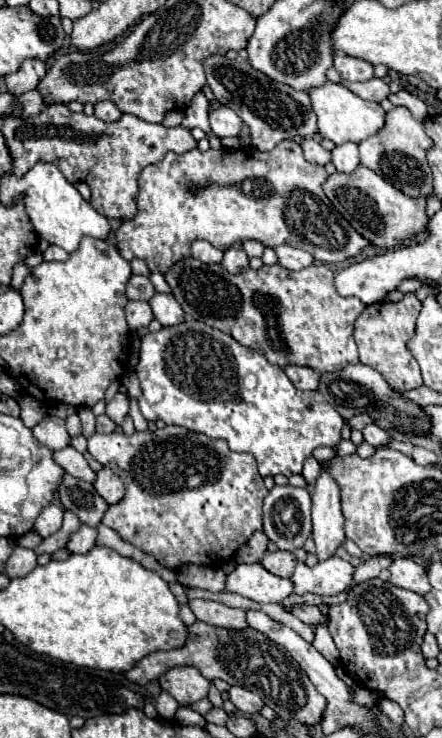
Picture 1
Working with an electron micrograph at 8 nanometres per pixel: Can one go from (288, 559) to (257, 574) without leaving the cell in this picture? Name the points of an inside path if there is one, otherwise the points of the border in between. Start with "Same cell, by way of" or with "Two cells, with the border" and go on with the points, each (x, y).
Two cells, with the border (261, 562), (261, 565), (263, 565), (263, 567), (265, 567), (265, 569), (267, 569), (269, 573), (277, 575), (277, 577), (291, 578)

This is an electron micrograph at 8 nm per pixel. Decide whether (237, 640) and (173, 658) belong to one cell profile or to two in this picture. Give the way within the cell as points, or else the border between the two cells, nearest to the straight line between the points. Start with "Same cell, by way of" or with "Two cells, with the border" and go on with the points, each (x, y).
Same cell, by way of (208, 653)

